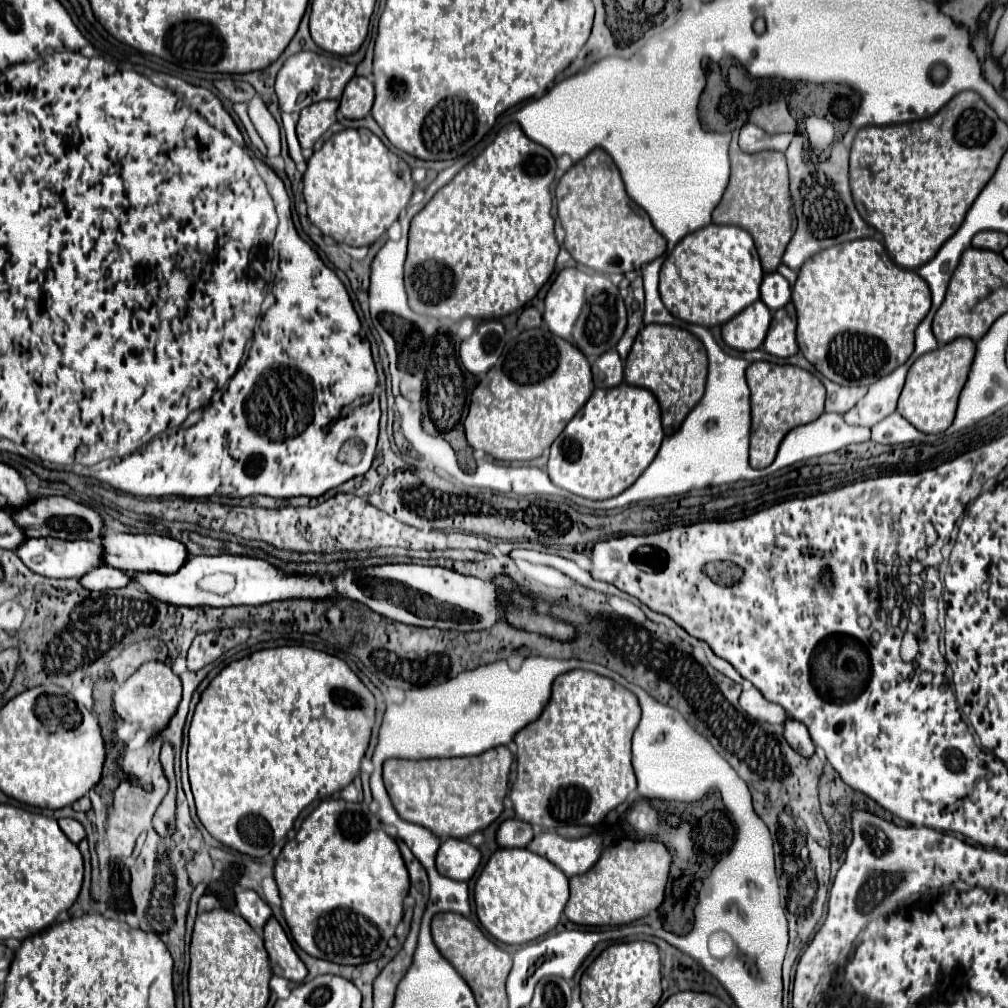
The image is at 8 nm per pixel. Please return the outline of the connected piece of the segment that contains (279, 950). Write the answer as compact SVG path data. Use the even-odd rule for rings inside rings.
M270 917L266 927L264 927L264 947L268 951L270 967L272 967L274 975L286 977L294 983L304 981L308 971L306 971L304 963L300 961L300 957L296 955L284 929L280 927L280 923L274 917Z

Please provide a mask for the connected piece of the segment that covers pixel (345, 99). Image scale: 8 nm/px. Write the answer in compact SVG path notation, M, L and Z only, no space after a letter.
M352 77L340 99L340 111L346 119L362 119L370 113L374 101L372 81L366 77Z

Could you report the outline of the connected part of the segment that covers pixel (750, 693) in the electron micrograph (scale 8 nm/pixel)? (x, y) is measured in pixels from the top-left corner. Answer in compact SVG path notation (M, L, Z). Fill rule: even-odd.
M750 685L742 691L740 707L754 719L760 719L760 721L766 721L772 725L782 725L788 719L788 713L780 705L766 701L764 695L754 685Z

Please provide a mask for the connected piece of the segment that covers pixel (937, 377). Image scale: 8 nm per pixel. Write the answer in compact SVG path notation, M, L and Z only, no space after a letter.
M954 339L922 357L918 357L906 377L904 391L898 399L898 413L912 421L916 429L922 433L942 433L952 425L958 395L966 383L972 359L974 359L976 343L972 339Z

